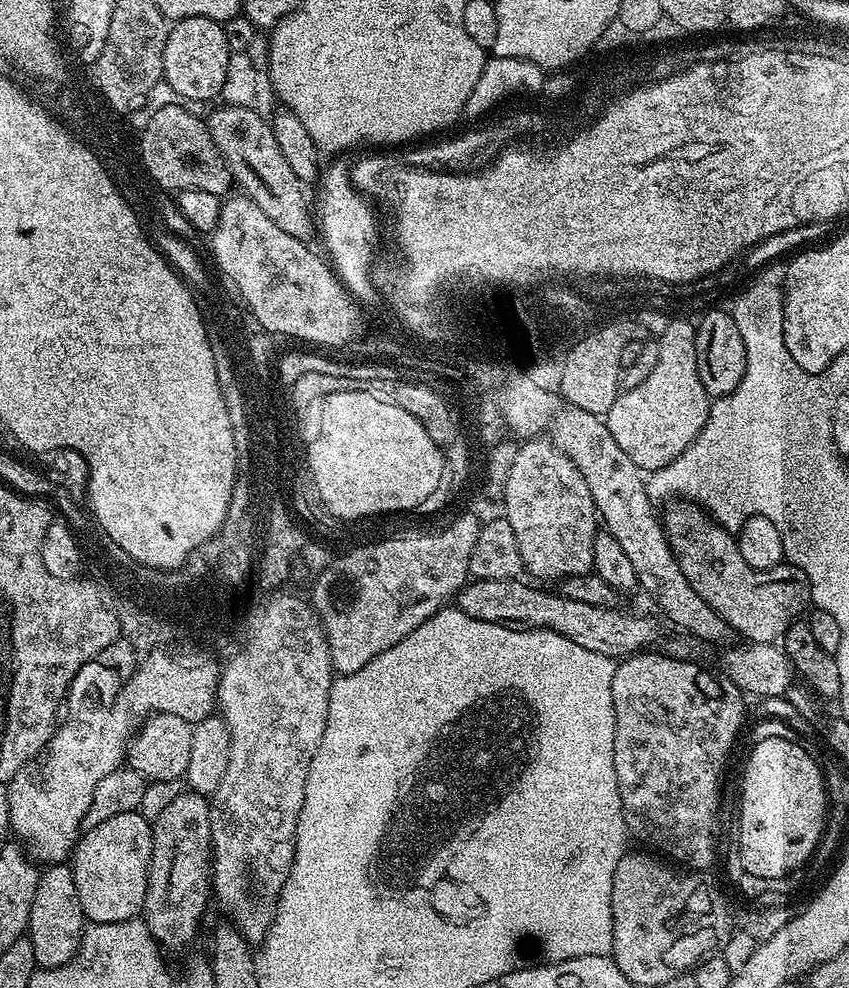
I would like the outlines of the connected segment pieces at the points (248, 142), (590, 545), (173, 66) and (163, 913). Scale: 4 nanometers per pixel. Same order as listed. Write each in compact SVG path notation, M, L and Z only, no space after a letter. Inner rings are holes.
M230 104L220 106L220 109L206 120L210 134L214 138L214 146L218 146L222 158L228 163L233 181L239 187L240 184L244 187L241 188L243 195L254 201L258 210L262 210L262 214L266 214L266 218L270 218L270 222L274 222L278 230L286 230L286 234L299 240L311 241L312 230L314 234L314 208L311 203L308 205L308 196L304 193L306 184L299 180L297 174L294 174L293 167L286 162L286 157L279 149L278 139L273 132L273 125L268 120L264 121L256 111L255 107L243 108Z
M544 442L519 445L502 491L503 519L508 520L514 529L514 538L518 538L518 554L522 554L529 577L532 575L540 580L559 582L568 576L589 575L594 558L594 538L598 531L598 513L594 498L590 498L590 486L586 486L586 478L582 478L582 474L574 472L571 465L562 459L560 452L552 451L547 443L540 443Z
M182 18L168 29L166 50L164 51L163 81L172 87L173 93L181 101L216 100L226 80L227 60L230 53L225 25L219 20L202 18Z
M182 790L178 794L178 798L174 798L174 802L170 802L170 806L166 806L166 810L162 810L162 814L158 814L156 820L151 821L152 826L152 857L150 858L150 866L148 867L148 889L146 890L146 898L144 899L144 911L142 919L148 925L150 934L156 940L156 943L168 948L180 948L183 944L188 944L196 936L196 927L200 924L200 919L204 916L204 911L208 908L208 892L213 891L212 887L212 831L210 830L210 800L207 796L202 796L198 792L191 790Z

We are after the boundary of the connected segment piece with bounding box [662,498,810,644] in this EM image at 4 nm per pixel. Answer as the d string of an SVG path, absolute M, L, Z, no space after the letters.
M688 498L673 500L676 501L669 506L668 513L665 516L663 513L662 527L665 536L668 537L668 545L672 548L672 555L676 557L688 585L698 590L698 594L702 594L706 602L710 602L712 609L731 626L737 637L744 636L740 638L753 644L770 644L779 641L793 620L805 611L804 603L806 605L809 603L810 585L804 571L787 562L781 562L773 568L750 566L738 550L735 535L727 532L718 521L712 519L699 503Z

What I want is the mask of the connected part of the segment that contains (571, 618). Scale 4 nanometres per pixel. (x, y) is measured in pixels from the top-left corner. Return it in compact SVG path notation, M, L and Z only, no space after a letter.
M472 578L456 593L454 604L475 620L519 626L524 630L547 628L549 632L562 634L562 638L570 638L570 642L578 642L578 646L586 646L586 650L594 650L594 654L613 658L627 658L639 653L652 636L652 624L644 616L631 616L628 612L620 612L619 607L603 608L590 606L586 602L574 602L574 598L566 598L555 591L543 592L524 583L523 579Z

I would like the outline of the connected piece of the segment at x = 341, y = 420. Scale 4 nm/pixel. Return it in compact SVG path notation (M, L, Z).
M364 393L330 394L322 399L321 410L324 411L324 420L320 420L320 440L316 440L316 444L312 444L312 468L316 468L316 484L320 484L320 492L324 492L322 502L325 509L334 510L339 521L351 522L358 521L359 516L376 516L379 512L404 512L407 508L419 509L419 500L424 500L424 496L427 496L433 485L436 485L443 461L441 447L436 445L432 438L424 434L420 422L409 411L402 410L401 407L381 403L372 395Z

